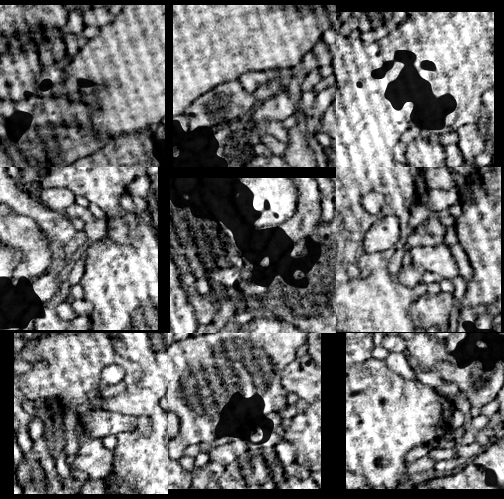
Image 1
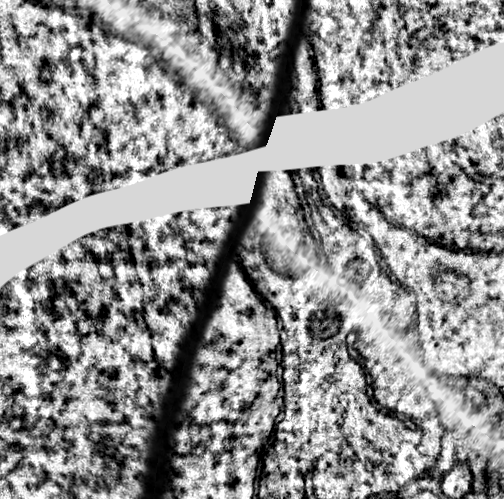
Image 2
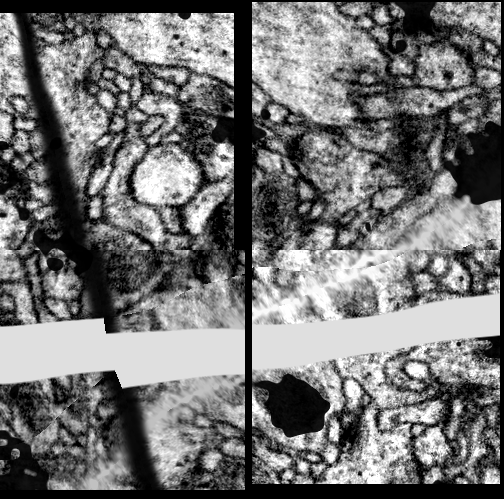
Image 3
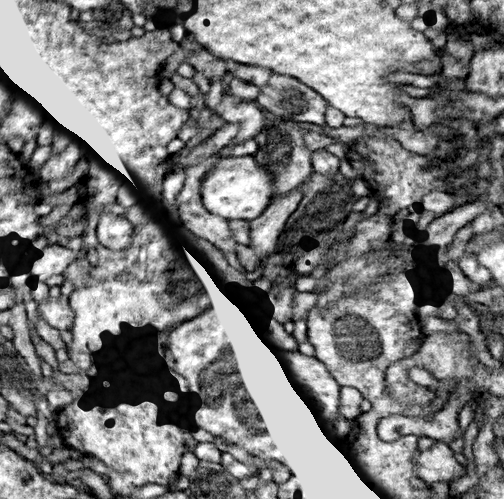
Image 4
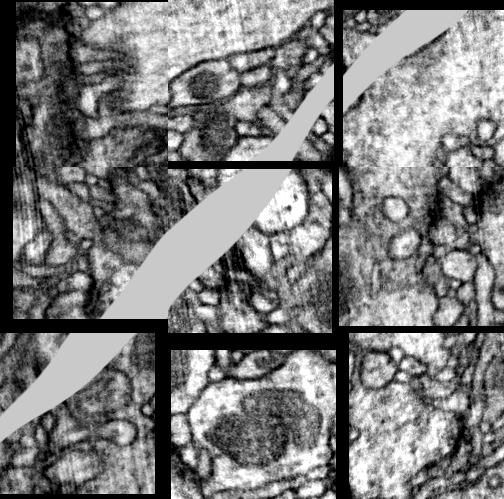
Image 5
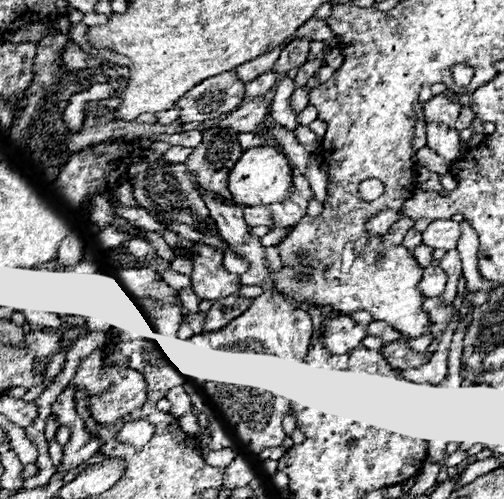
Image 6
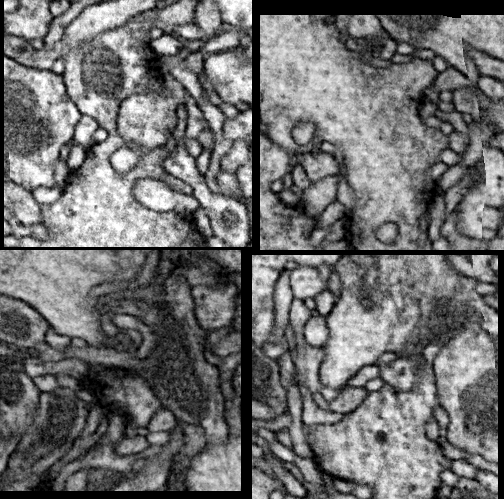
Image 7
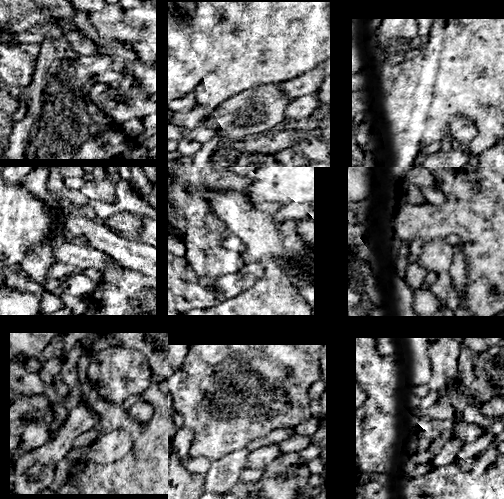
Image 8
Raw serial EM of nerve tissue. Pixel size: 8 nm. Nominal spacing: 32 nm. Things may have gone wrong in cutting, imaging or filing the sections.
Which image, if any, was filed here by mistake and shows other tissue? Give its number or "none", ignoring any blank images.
2

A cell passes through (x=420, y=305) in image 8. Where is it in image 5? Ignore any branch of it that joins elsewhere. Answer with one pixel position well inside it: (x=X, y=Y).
(x=448, y=312)

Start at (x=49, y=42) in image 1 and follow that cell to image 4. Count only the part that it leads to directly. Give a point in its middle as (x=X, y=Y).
(x=459, y=47)

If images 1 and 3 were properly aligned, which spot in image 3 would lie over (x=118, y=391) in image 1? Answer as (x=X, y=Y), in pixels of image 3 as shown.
(x=410, y=384)

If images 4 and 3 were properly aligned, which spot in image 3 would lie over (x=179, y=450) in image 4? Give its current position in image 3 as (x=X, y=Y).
(x=197, y=446)

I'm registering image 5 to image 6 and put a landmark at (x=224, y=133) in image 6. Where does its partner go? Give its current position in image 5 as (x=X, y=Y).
(x=219, y=121)

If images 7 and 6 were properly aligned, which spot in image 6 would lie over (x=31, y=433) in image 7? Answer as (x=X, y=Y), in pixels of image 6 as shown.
(x=194, y=199)

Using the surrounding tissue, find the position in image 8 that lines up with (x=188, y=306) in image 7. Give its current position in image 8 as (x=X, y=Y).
(x=41, y=62)

